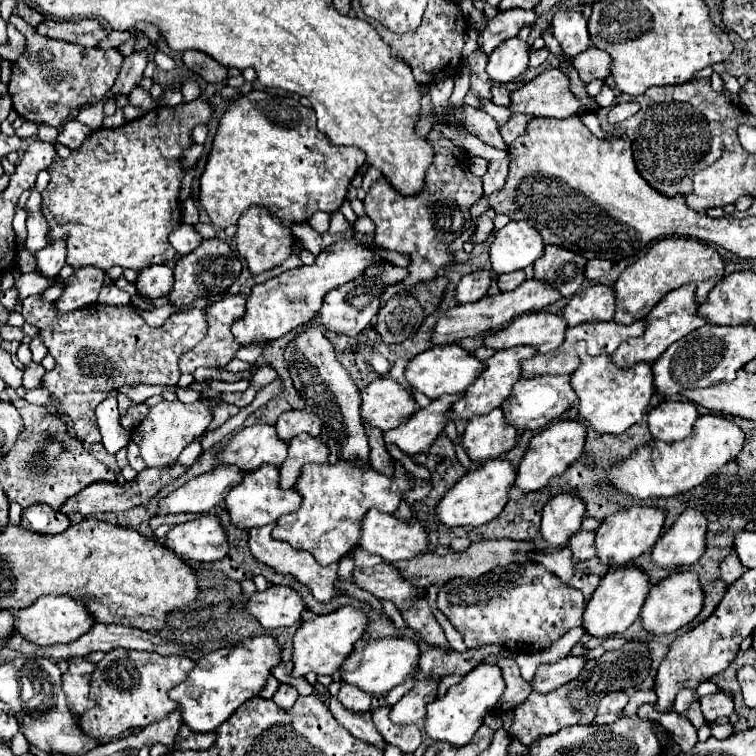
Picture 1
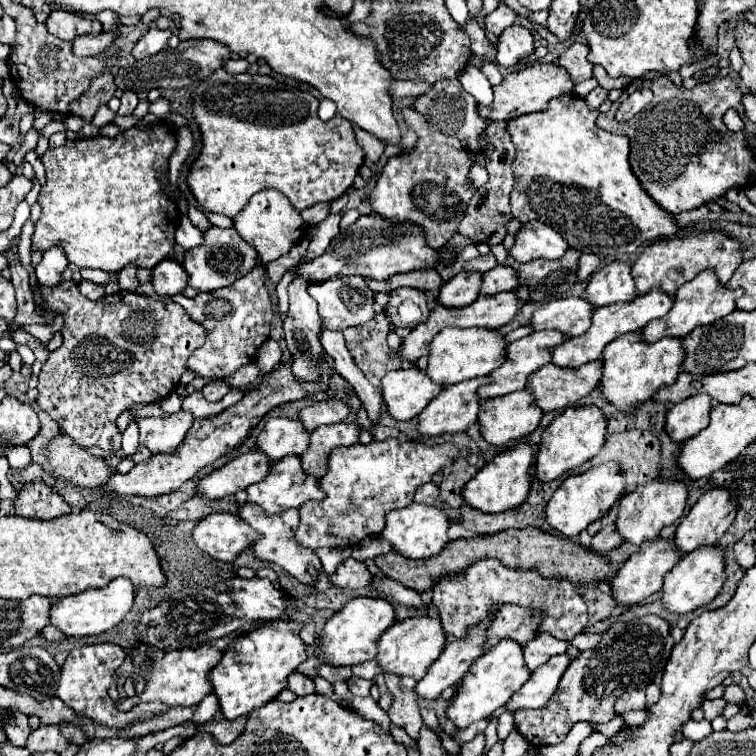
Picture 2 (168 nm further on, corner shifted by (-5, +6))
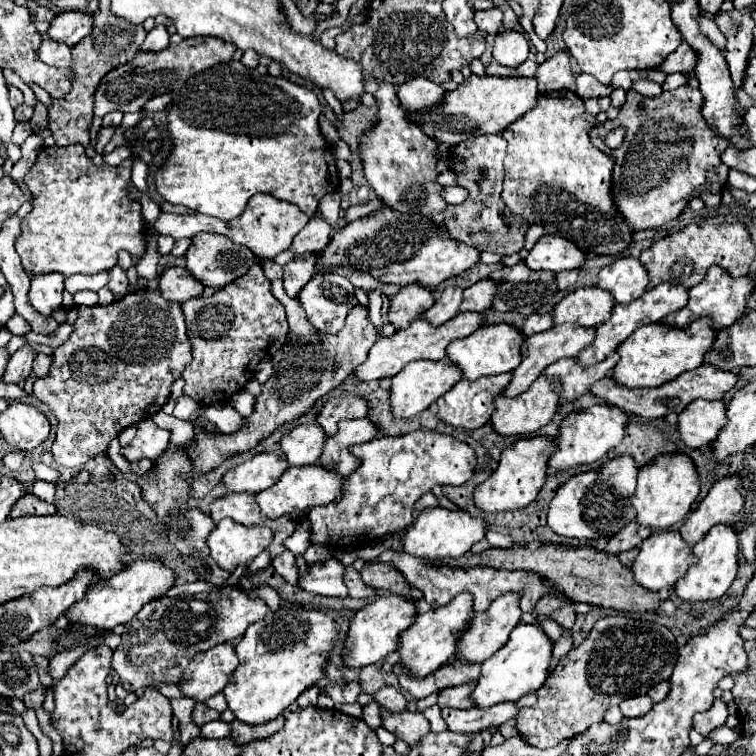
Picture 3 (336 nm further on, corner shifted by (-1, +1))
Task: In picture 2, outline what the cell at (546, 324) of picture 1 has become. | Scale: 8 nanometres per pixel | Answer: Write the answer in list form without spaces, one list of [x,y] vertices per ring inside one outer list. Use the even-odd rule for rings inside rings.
[[[571,296],[547,302],[533,312],[531,324],[535,330],[559,330],[569,336],[581,336],[591,322],[593,308],[587,300]]]

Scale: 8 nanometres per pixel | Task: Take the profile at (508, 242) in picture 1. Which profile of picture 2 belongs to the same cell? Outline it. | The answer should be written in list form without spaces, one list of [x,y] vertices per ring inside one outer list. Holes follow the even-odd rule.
[[[529,222],[523,224],[523,228],[519,230],[515,246],[509,250],[509,254],[517,262],[531,262],[537,258],[557,260],[567,250],[569,244],[551,226],[545,226],[541,222]]]

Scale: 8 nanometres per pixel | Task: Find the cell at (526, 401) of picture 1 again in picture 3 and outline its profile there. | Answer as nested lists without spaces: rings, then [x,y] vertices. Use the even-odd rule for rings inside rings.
[[[617,353],[609,355],[605,361],[593,365],[593,367],[577,367],[575,359],[559,359],[557,363],[549,365],[543,375],[559,377],[561,393],[559,393],[559,405],[567,405],[585,393],[589,393],[591,385],[595,381],[601,381],[605,375],[611,373],[611,367],[617,361]]]

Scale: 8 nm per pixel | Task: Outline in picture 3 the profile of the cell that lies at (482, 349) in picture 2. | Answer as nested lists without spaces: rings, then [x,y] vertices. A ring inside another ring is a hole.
[[[485,325],[479,327],[473,335],[463,337],[463,339],[455,339],[447,345],[447,359],[449,363],[457,365],[461,369],[463,379],[467,381],[475,381],[479,377],[485,375],[499,375],[499,373],[509,373],[513,371],[521,361],[521,353],[519,347],[523,343],[523,335],[519,329],[511,327],[511,325]]]

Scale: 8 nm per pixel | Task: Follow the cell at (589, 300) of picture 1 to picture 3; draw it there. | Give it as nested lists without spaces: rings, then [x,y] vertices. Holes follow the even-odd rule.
[[[619,257],[611,265],[605,265],[599,271],[597,287],[609,291],[615,303],[629,303],[645,293],[649,283],[647,271],[641,267],[639,259]]]

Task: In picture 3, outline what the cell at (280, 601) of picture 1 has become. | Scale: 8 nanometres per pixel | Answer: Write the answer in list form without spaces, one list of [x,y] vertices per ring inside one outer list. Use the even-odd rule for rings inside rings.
[[[223,587],[195,595],[181,593],[151,601],[125,625],[123,641],[113,653],[113,669],[121,677],[121,683],[129,683],[131,691],[157,683],[177,683],[193,655],[239,639],[267,611],[269,607],[263,599],[253,599],[239,587]]]

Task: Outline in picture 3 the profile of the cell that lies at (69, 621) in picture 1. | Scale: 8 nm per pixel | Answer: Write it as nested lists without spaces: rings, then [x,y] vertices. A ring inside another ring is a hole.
[[[141,559],[131,563],[125,571],[117,573],[111,579],[97,581],[81,601],[73,603],[67,611],[65,617],[69,625],[85,625],[85,627],[95,627],[99,631],[113,631],[117,625],[129,623],[145,603],[157,599],[163,595],[171,585],[173,585],[173,571],[163,567],[157,561],[151,559]]]

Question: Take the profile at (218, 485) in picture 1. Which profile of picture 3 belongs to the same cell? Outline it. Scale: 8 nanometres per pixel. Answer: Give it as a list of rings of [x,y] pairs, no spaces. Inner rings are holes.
[[[257,453],[235,469],[229,469],[221,483],[233,493],[259,493],[277,483],[287,467],[283,455]]]

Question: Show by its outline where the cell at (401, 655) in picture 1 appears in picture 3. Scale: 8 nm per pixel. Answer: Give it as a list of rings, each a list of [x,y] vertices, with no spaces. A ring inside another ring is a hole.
[[[465,593],[457,595],[451,603],[443,605],[443,607],[417,615],[415,623],[399,635],[399,645],[395,649],[401,657],[399,665],[407,671],[409,677],[423,679],[423,677],[431,675],[435,669],[439,669],[453,657],[453,651],[457,645],[457,633],[461,633],[469,625],[471,619],[473,619],[473,605],[471,605],[469,595],[465,595]]]

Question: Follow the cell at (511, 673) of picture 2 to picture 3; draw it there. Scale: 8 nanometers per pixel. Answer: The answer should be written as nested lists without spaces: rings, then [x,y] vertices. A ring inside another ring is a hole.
[[[519,623],[511,631],[509,641],[481,665],[481,677],[477,679],[471,691],[475,707],[487,709],[503,701],[519,701],[523,695],[537,691],[547,679],[549,661],[551,661],[551,641],[547,639],[547,635],[535,625]]]

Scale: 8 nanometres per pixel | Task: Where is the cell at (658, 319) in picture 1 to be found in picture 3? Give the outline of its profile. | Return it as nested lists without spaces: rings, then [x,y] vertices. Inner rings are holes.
[[[713,265],[707,269],[705,279],[695,285],[693,289],[689,289],[689,301],[681,311],[675,311],[671,315],[667,315],[665,319],[661,319],[661,325],[669,325],[669,327],[677,327],[677,329],[687,329],[691,323],[699,321],[699,319],[709,319],[711,327],[715,329],[725,329],[731,323],[735,323],[747,309],[747,297],[753,291],[753,281],[749,277],[741,277],[741,279],[731,279],[721,267]]]

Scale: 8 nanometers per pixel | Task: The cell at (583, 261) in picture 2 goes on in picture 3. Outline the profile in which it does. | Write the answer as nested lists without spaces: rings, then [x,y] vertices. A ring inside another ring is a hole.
[[[579,269],[561,271],[561,273],[557,275],[557,285],[559,285],[559,289],[567,289],[567,287],[571,287],[571,285],[577,281],[577,277],[579,277]]]

